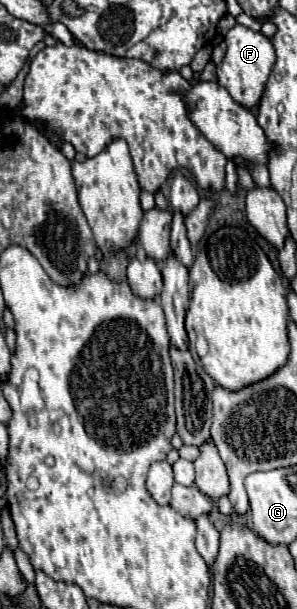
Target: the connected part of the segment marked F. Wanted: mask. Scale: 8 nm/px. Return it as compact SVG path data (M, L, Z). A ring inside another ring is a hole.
M236 24L234 28L230 28L228 34L224 36L224 42L226 42L226 56L218 66L218 84L224 86L240 106L254 108L260 102L264 84L276 62L274 46L268 42L264 34L252 32L242 24Z

